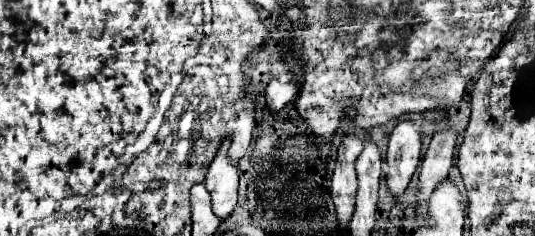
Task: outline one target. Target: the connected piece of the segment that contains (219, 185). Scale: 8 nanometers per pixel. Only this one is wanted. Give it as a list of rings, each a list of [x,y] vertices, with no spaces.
[[[226,140],[220,152],[216,154],[204,180],[204,186],[212,196],[212,210],[220,220],[228,218],[234,212],[238,196],[238,168],[226,158],[228,144],[230,140]]]

